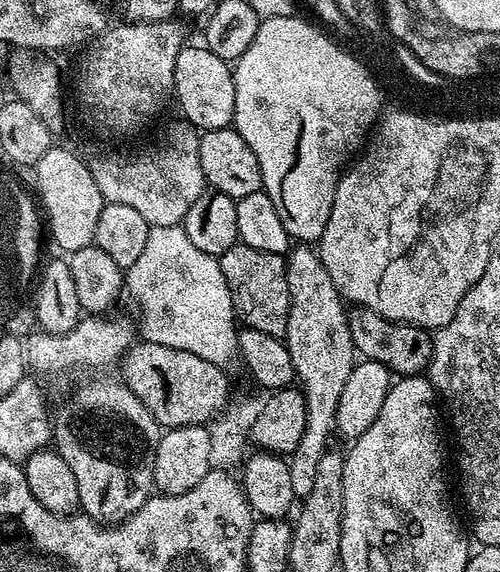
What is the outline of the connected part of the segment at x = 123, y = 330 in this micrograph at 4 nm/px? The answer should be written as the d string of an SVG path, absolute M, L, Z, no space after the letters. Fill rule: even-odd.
M113 317L82 318L81 322L75 325L75 329L71 329L62 335L47 335L44 333L30 334L25 348L28 370L43 384L44 390L47 392L48 402L51 404L52 446L61 454L63 461L67 461L71 473L75 473L75 485L79 485L80 510L88 519L92 519L93 522L102 525L116 525L125 519L130 519L130 517L151 498L151 492L154 490L153 466L155 465L156 447L159 445L163 434L162 427L155 421L155 417L149 412L147 405L143 405L143 401L139 401L139 397L135 397L133 390L126 385L124 378L118 374L119 364L121 360L124 359L125 352L128 351L135 342L134 324L129 324L125 319L109 318Z

